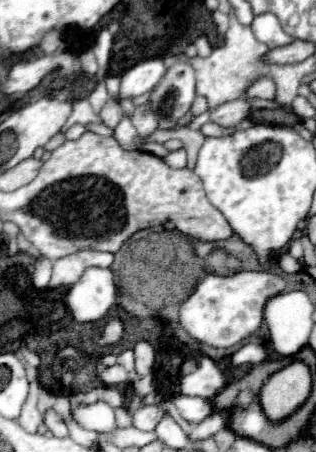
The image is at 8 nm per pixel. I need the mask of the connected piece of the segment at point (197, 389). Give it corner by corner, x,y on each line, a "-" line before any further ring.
203,356
203,360
199,362
193,374
187,374
181,378
181,392
187,396
213,398
223,386
225,386
223,372
207,356

